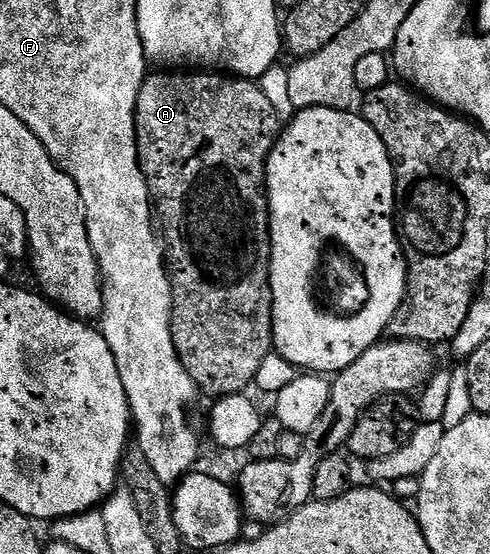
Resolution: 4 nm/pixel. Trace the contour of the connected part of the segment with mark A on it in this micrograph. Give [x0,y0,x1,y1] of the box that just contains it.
[137,71,283,399]

